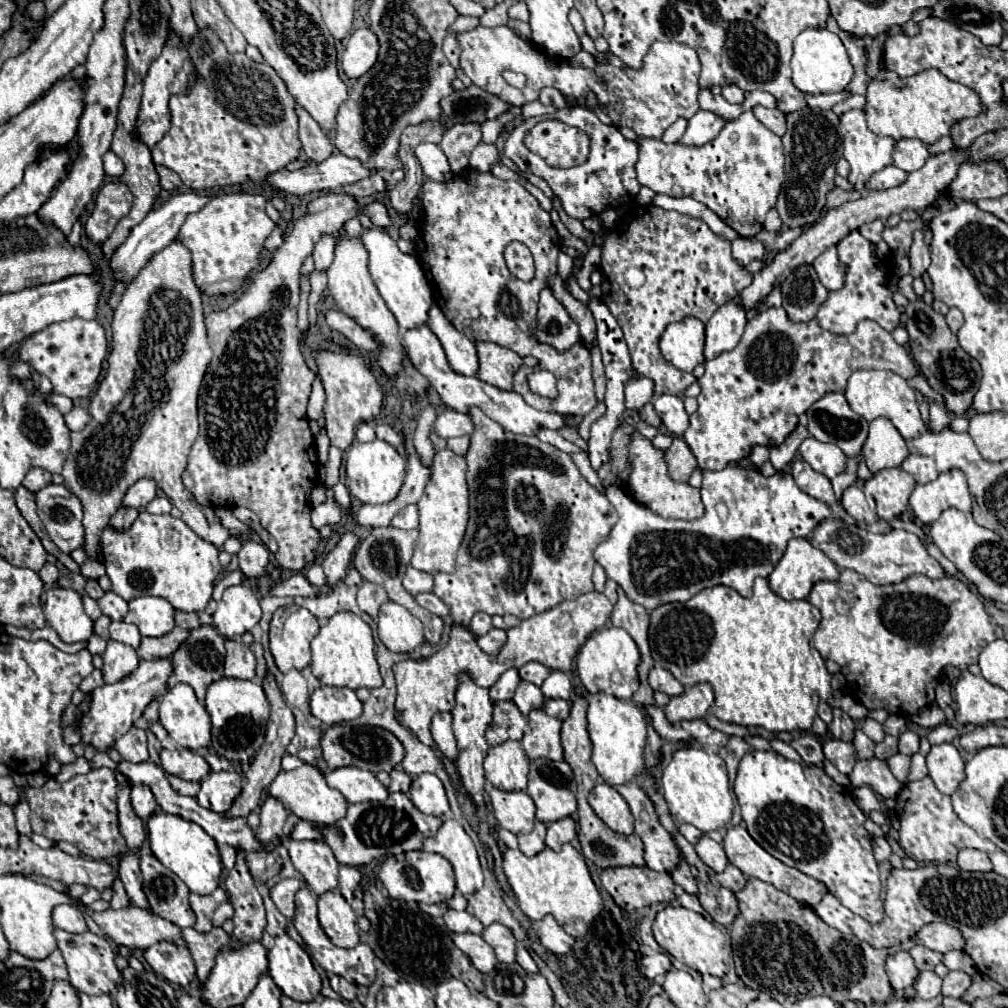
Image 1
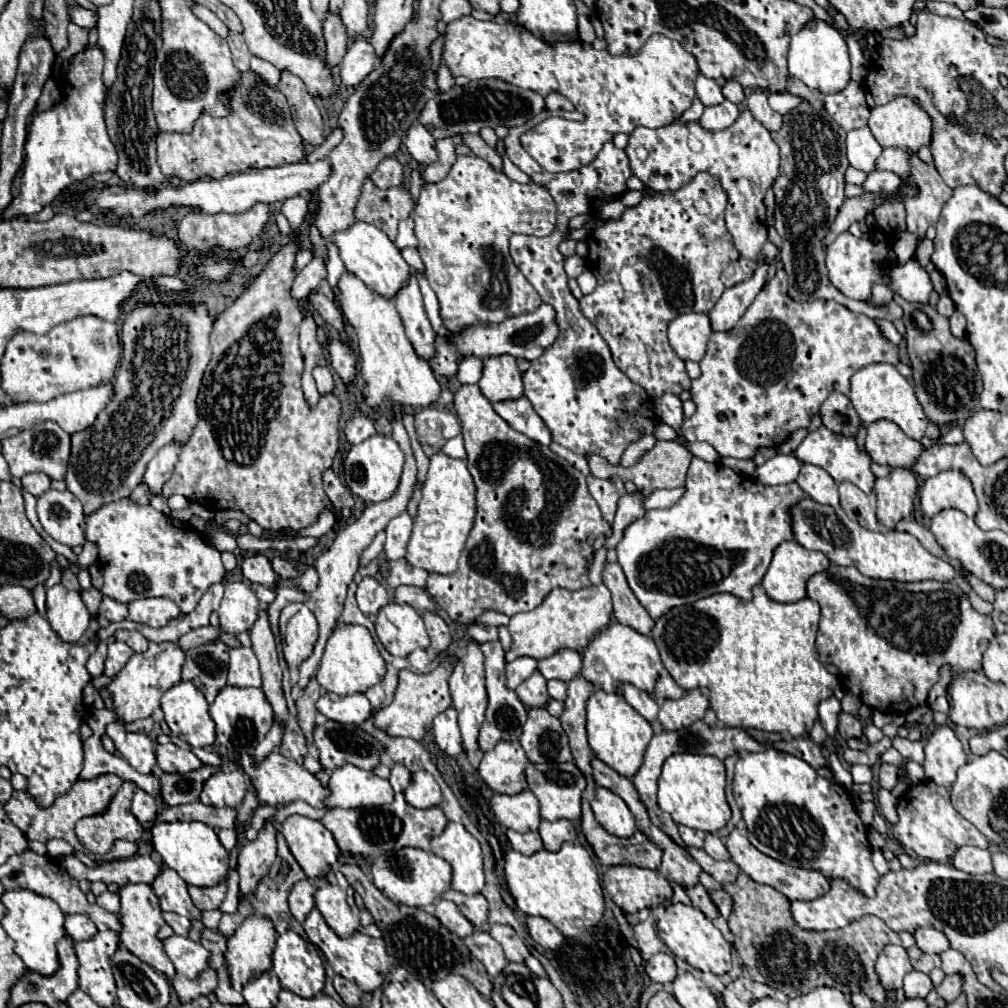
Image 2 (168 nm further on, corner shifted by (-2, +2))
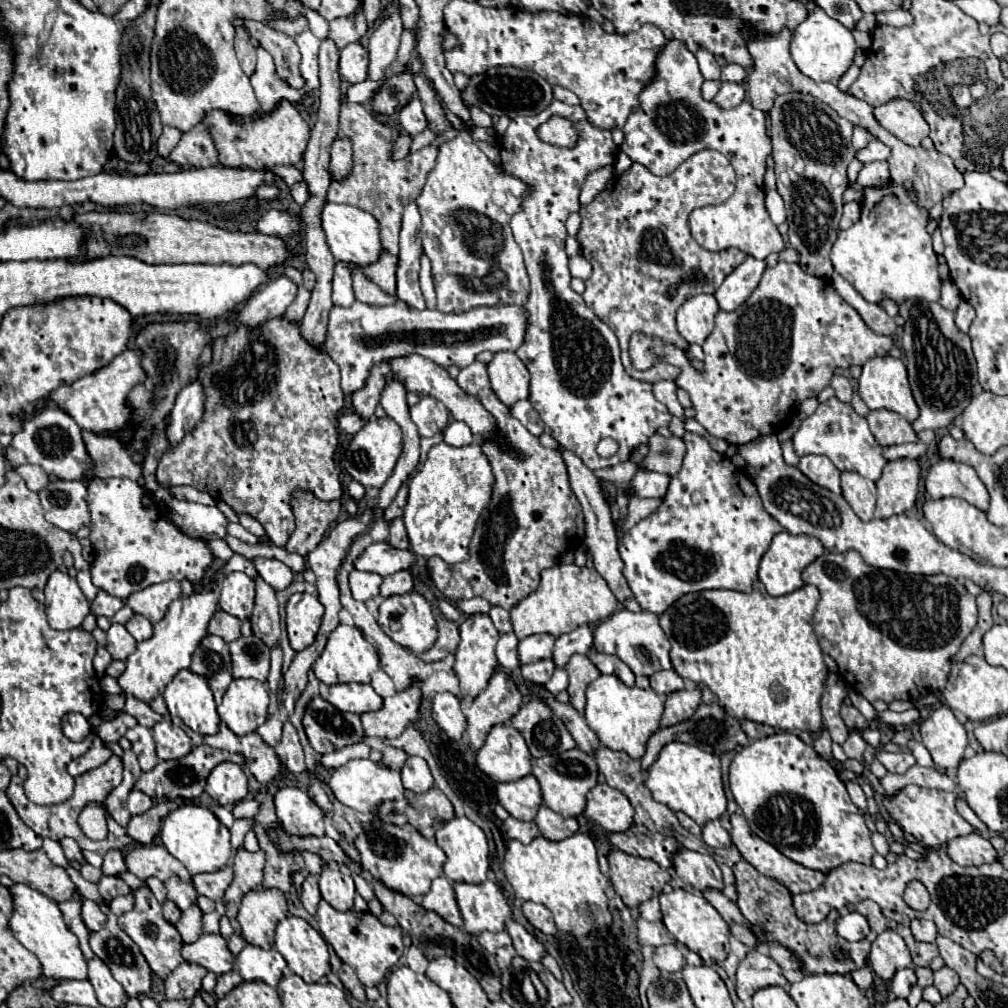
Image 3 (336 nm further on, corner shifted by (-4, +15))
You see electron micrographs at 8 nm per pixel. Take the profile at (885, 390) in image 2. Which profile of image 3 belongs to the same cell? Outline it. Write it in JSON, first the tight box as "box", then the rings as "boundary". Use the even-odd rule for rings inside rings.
{"box":[859,355,917,421],"boundary":[[[885,355],[867,361],[859,377],[859,395],[869,409],[889,409],[903,415],[907,421],[917,419],[917,405],[901,359]]]}

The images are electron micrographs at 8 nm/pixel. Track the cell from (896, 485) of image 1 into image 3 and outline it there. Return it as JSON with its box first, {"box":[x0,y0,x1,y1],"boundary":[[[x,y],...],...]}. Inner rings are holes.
{"box":[877,459,921,519],"boundary":[[[915,459],[889,461],[877,481],[877,519],[887,519],[915,507],[921,469]]]}

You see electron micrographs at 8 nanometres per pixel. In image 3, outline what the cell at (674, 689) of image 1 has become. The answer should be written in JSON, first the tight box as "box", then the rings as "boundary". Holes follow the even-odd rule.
{"box":[649,669,683,695],"boundary":[[[673,669],[655,673],[649,679],[651,679],[651,689],[655,693],[661,693],[661,695],[669,695],[669,693],[675,693],[675,691],[683,689],[683,679]]]}

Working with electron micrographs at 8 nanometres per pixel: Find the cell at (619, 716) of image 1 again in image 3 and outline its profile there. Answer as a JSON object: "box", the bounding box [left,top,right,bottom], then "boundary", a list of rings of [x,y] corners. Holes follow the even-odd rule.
{"box":[585,675,663,759],"boundary":[[[601,675],[587,687],[587,705],[585,705],[587,725],[599,737],[603,747],[613,751],[625,751],[633,759],[643,757],[647,739],[659,729],[661,715],[663,715],[663,701],[653,689],[627,687],[615,675]]]}

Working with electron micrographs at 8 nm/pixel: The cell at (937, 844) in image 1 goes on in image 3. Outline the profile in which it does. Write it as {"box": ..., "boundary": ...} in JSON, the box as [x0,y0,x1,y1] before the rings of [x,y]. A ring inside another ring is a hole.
{"box":[885,785,973,847],"boundary":[[[909,785],[901,789],[893,801],[885,801],[885,809],[901,825],[901,829],[905,833],[911,833],[921,845],[937,847],[947,843],[949,839],[973,833],[973,827],[955,811],[955,799],[957,799],[955,793]]]}

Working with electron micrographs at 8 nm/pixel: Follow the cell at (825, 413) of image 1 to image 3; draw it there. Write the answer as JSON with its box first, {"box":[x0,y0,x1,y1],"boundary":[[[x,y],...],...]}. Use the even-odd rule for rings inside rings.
{"box":[831,375,853,403],"boundary":[[[835,375],[835,377],[831,379],[831,387],[835,389],[835,395],[837,395],[841,401],[845,401],[845,403],[851,401],[853,389],[851,389],[851,381],[849,381],[847,377],[843,377],[843,375]]]}

